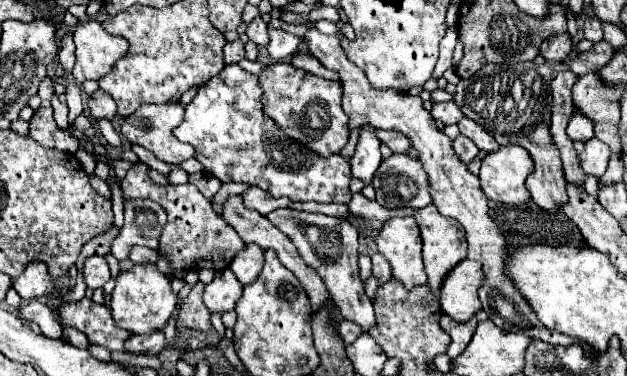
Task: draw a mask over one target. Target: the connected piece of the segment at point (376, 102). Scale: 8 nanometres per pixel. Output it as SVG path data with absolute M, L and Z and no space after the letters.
M305 22L305 26L309 28L305 32L305 40L309 44L309 52L329 70L335 70L341 78L343 84L343 110L349 114L351 118L351 128L355 126L363 126L369 124L373 128L381 128L381 130L395 130L401 132L405 138L409 138L411 146L419 152L419 160L423 164L423 170L429 176L429 192L433 198L433 204L439 208L439 212L443 216L449 216L453 220L457 220L467 234L467 244L469 244L469 254L467 258L477 260L483 264L483 274L485 280L479 286L479 300L483 304L483 310L489 314L489 318L499 326L505 328L509 332L521 332L529 338L539 338L551 346L567 346L567 344L579 344L585 350L585 356L595 358L597 352L593 348L589 348L589 344L585 344L583 340L577 340L573 336L561 334L557 330L549 330L541 324L541 320L535 316L533 308L529 306L529 302L517 292L513 280L505 274L505 258L509 254L507 248L507 240L501 234L501 230L497 228L497 224L491 220L489 216L489 206L487 206L487 198L479 188L479 178L473 176L467 166L459 160L459 156L453 152L451 140L435 126L431 114L423 108L423 100L421 96L409 96L409 94L401 94L401 92L377 92L365 72L361 72L361 68L357 68L353 62L347 60L345 50L339 44L337 36L327 36L321 34L315 28L315 22Z

